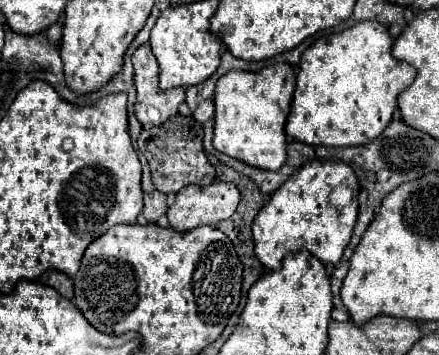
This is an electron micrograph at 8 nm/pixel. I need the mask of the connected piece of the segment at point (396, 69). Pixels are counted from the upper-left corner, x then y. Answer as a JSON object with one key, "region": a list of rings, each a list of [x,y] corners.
{"region":[[[359,21],[353,27],[317,39],[301,55],[291,113],[285,133],[301,143],[353,147],[375,141],[389,125],[397,97],[415,79],[415,69],[391,55],[393,39],[385,25]]]}

